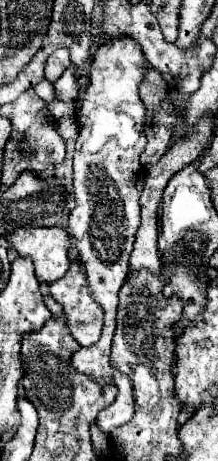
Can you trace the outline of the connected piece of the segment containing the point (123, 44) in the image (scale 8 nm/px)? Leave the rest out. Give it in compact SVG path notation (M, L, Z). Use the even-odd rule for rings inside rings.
M109 40L93 56L89 72L91 84L81 96L81 106L75 115L76 122L79 122L77 148L73 158L73 190L77 206L69 214L67 232L79 252L79 262L85 266L89 292L105 312L105 324L99 342L87 348L79 348L71 356L71 364L77 372L115 382L119 394L111 406L99 412L97 418L97 426L107 436L111 436L115 428L127 424L135 414L131 380L111 366L109 354L115 334L117 294L129 272L127 262L133 250L135 232L139 228L139 192L143 190L145 178L145 172L141 172L143 166L139 164L139 154L145 148L145 106L137 92L137 86L145 74L143 66L147 66L147 62L135 40Z

